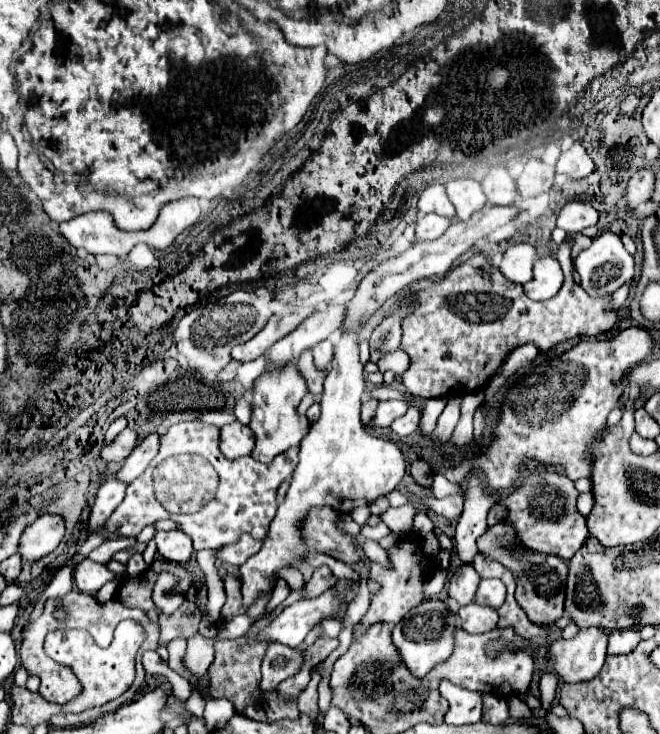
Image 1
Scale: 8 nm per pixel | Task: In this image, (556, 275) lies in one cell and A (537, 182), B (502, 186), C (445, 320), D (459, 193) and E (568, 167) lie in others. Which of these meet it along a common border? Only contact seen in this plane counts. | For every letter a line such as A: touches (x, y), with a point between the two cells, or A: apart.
A: apart
B: apart
C: touches (538, 300)
D: apart
E: apart

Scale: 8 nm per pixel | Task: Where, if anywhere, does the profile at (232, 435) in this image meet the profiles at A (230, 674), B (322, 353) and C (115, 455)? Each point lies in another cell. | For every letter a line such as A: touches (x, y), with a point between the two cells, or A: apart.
A: apart
B: apart
C: apart

